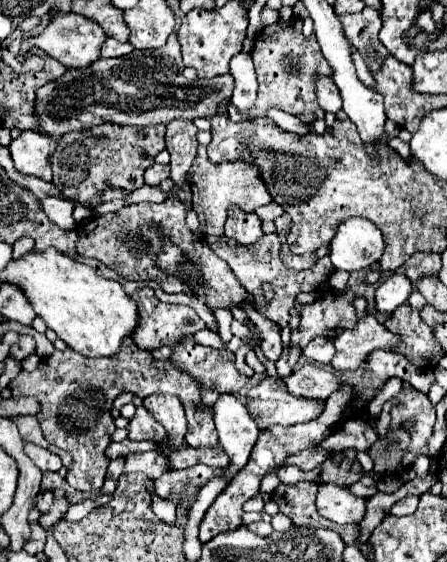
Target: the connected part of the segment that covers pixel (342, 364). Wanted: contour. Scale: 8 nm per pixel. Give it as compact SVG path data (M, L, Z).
M358 298L354 302L356 314L358 314L358 324L352 330L342 332L334 340L336 356L332 360L332 366L336 370L356 370L360 368L368 354L374 352L376 348L382 350L392 350L398 346L400 336L390 334L384 324L380 324L374 316L366 316L366 300Z

